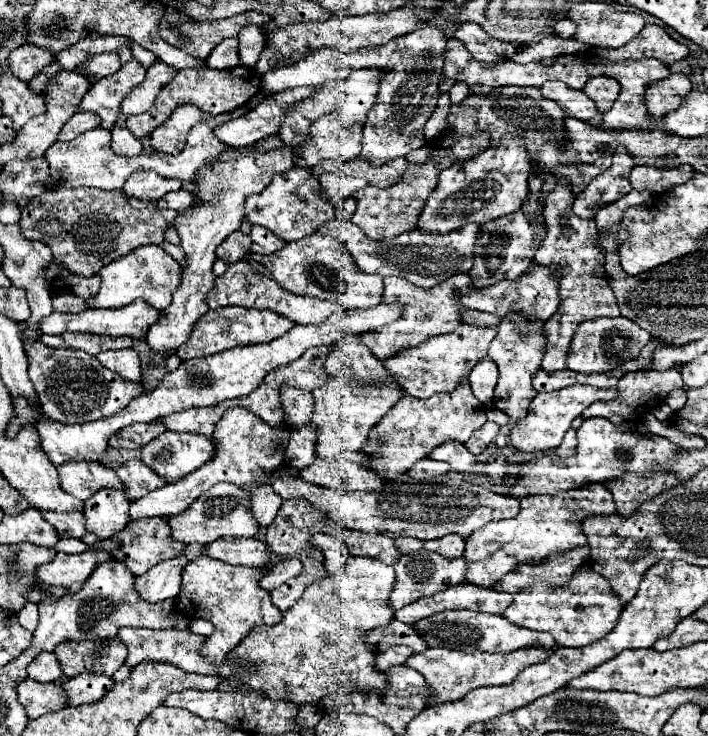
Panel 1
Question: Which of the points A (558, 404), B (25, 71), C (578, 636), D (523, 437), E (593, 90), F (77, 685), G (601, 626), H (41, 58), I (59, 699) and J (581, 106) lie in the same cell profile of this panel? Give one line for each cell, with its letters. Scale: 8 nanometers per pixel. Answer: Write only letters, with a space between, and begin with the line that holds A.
A D
B H
C G
E
F
I
J

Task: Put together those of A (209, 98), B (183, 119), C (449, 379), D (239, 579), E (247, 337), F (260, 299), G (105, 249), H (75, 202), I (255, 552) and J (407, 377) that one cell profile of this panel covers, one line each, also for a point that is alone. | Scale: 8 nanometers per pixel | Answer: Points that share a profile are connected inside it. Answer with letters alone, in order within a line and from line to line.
A
B
C J
D
E
F
G H
I

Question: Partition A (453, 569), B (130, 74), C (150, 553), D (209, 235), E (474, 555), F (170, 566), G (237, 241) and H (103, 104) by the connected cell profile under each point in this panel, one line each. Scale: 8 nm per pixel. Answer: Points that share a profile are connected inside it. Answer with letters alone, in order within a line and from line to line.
A
B H
C
D
E
F
G

